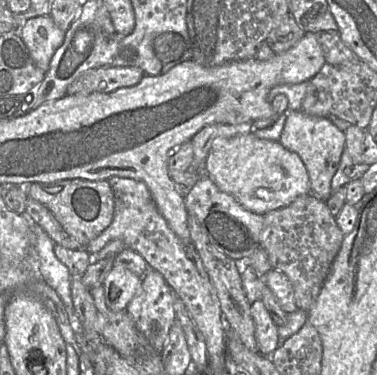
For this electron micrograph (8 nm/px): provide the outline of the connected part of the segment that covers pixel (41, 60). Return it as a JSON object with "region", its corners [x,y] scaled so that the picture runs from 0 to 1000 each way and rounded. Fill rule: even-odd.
{"region":[[[127,43],[74,51],[48,83],[93,173],[125,192],[146,136],[164,120],[172,88]]]}

